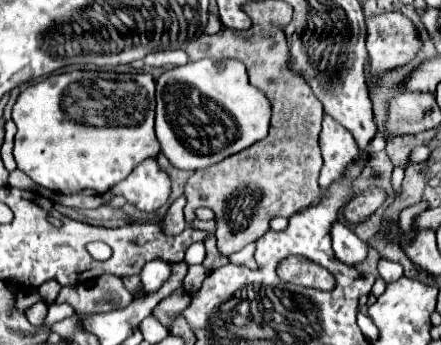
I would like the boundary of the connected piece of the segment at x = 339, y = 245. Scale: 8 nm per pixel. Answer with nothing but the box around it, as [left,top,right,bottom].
[332,222,368,266]

